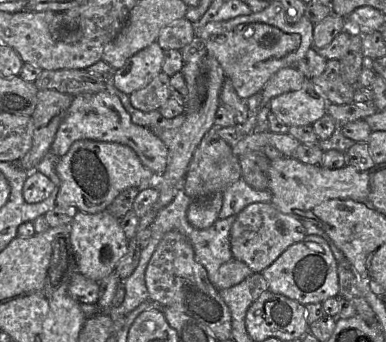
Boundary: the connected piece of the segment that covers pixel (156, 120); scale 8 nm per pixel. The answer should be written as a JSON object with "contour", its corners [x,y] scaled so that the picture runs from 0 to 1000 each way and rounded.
{"contour":[[[290,213],[282,222],[269,222],[275,243],[275,263],[288,275],[301,278],[324,322],[339,342],[339,351],[347,363],[376,371],[394,386],[422,383],[435,377],[453,377],[466,371],[479,354],[479,333],[469,333],[453,345],[433,348],[417,336],[412,322],[391,325],[391,327],[370,327],[347,316],[339,307],[334,278],[308,266],[293,249],[293,222]]]}

